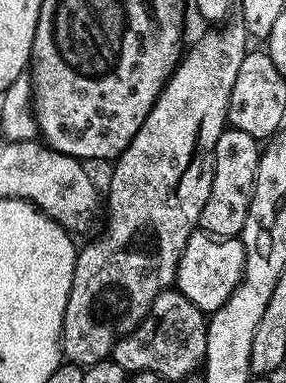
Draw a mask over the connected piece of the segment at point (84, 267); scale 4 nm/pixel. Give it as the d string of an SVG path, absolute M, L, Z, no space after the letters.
M229 19L220 27L210 29L213 30L184 50L143 127L139 127L135 139L131 139L129 146L112 162L109 195L107 191L109 226L98 241L80 246L71 279L71 295L67 295L67 311L61 328L61 356L66 362L84 367L106 360L118 339L133 332L157 296L176 282L183 247L187 247L187 239L198 232L203 203L207 203L211 191L215 143L219 143L219 135L227 127L231 87L235 87L239 63L243 63L247 52L245 44L251 41L240 19Z

